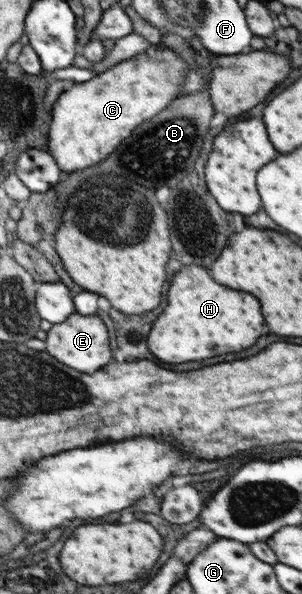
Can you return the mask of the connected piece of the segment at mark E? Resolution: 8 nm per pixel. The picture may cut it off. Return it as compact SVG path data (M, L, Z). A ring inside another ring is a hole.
M75 314L75 318L67 318L67 322L53 326L47 334L47 348L45 350L49 354L55 354L55 358L59 358L59 362L67 362L67 366L71 366L79 372L85 372L85 374L97 372L99 368L103 368L111 360L107 328L103 324L103 320L97 316Z

